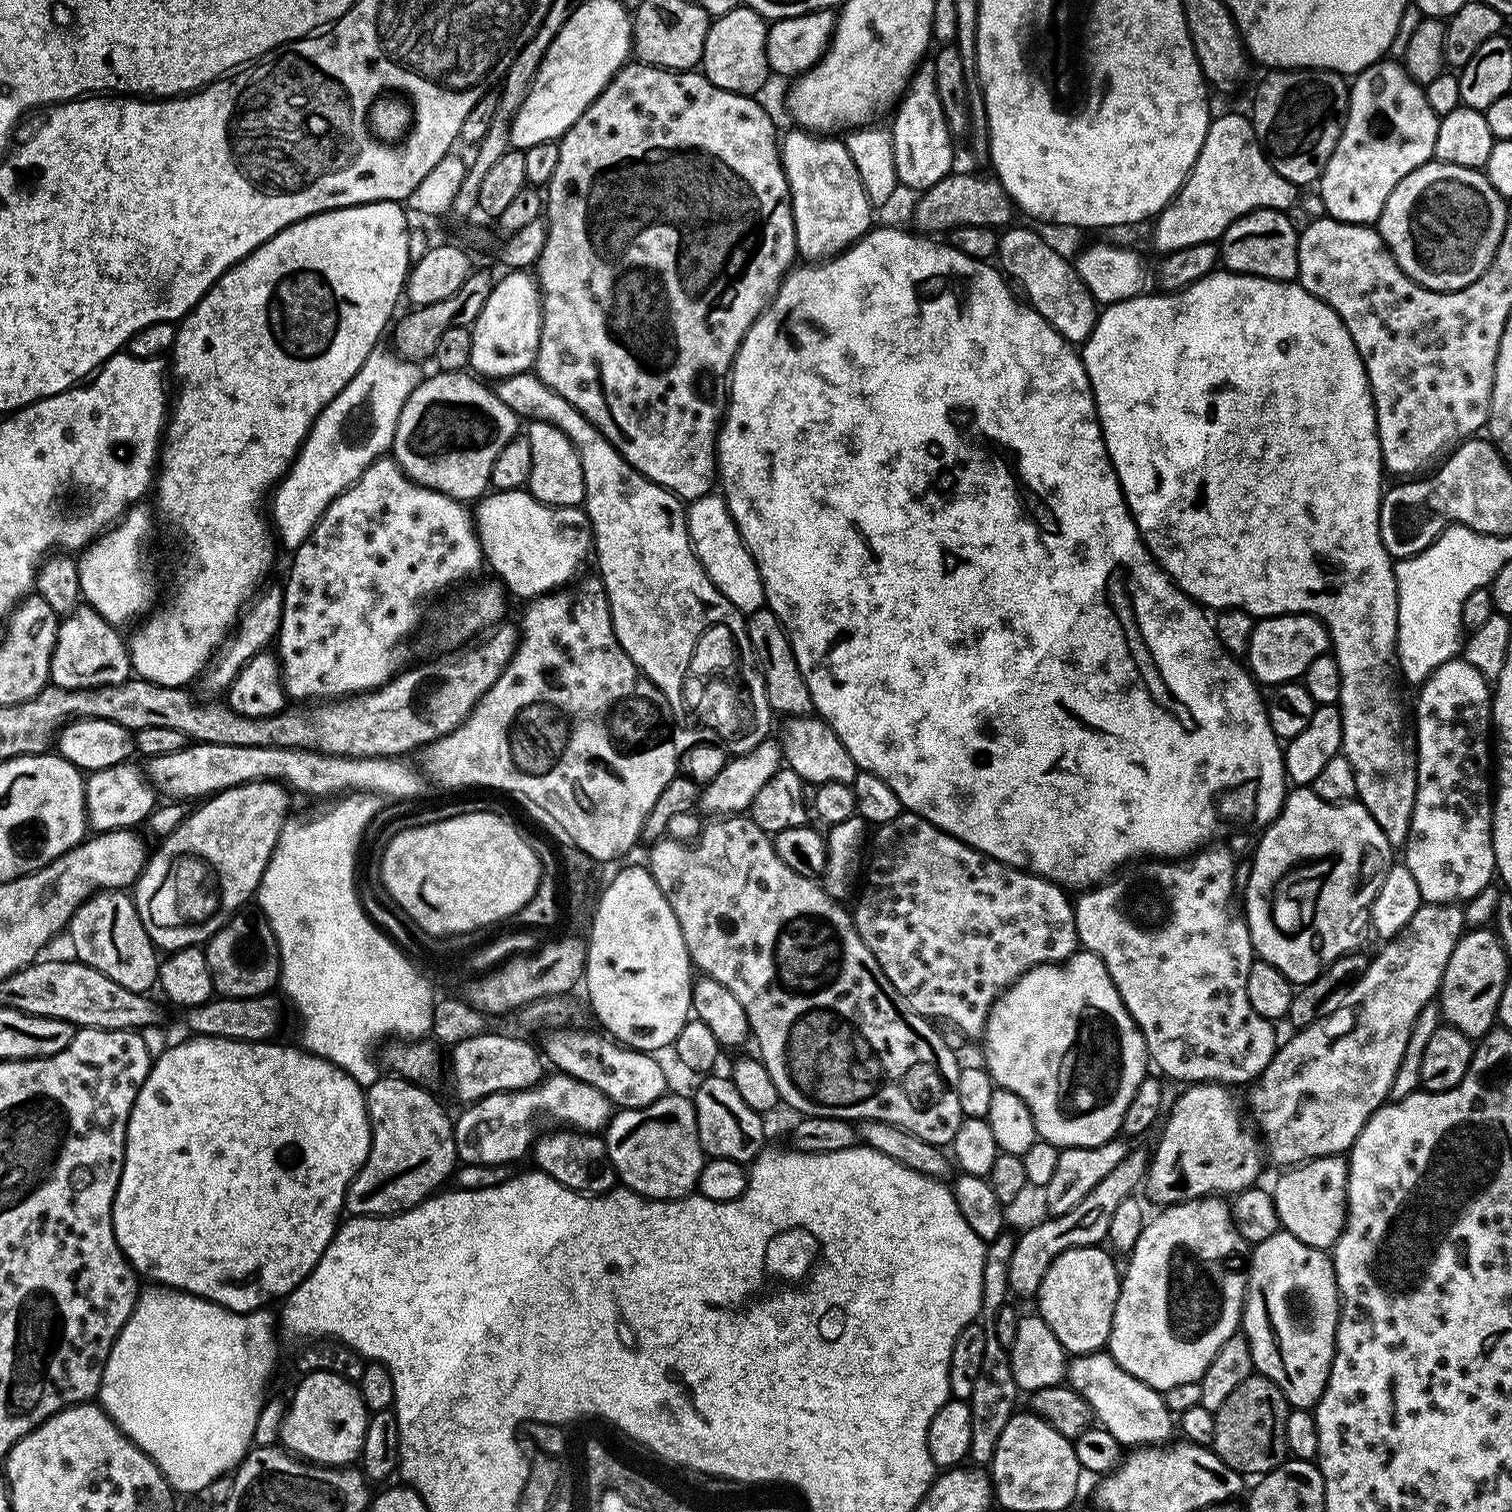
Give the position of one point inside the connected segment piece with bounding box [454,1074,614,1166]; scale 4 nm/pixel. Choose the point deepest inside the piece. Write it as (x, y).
(497, 1129)

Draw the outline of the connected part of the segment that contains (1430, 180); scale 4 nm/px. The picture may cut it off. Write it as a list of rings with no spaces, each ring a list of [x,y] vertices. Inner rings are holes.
[[[1433,159],[1406,174],[1406,178],[1394,186],[1390,198],[1386,198],[1386,206],[1378,221],[1378,231],[1400,269],[1415,284],[1421,284],[1432,292],[1457,292],[1470,286],[1470,282],[1478,279],[1490,266],[1502,242],[1506,222],[1510,219],[1510,212],[1504,204],[1507,204],[1505,197],[1500,196],[1494,186],[1490,186],[1483,171],[1457,164],[1443,164],[1441,160]]]

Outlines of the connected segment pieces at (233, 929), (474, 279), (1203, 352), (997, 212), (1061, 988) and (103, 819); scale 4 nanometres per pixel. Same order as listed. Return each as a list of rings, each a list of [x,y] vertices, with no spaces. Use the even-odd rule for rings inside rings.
[[[241,910],[219,928],[206,945],[213,989],[220,996],[262,996],[277,987],[280,978],[280,946],[267,916],[259,910]]]
[[[474,270],[466,278],[466,282],[462,282],[462,286],[458,286],[454,294],[450,294],[450,298],[442,298],[442,302],[422,304],[408,310],[412,312],[406,313],[400,321],[399,319],[395,321],[395,324],[397,323],[396,345],[394,345],[396,355],[405,360],[417,362],[424,362],[427,356],[429,359],[435,353],[438,338],[442,338],[446,330],[471,326],[478,318],[478,314],[482,314],[482,306],[486,306],[486,298],[490,298],[493,283],[494,276],[491,276],[490,273]]]
[[[1216,270],[1216,271],[1213,271],[1213,272],[1212,272],[1212,273],[1211,273],[1211,274],[1209,274],[1209,275],[1207,275],[1207,276],[1204,276],[1204,277],[1203,277],[1203,278],[1202,278],[1202,279],[1200,279],[1200,280],[1195,280],[1195,282],[1194,282],[1194,283],[1193,283],[1193,284],[1190,284],[1190,285],[1188,285],[1188,287],[1187,287],[1187,288],[1182,288],[1182,289],[1180,289],[1180,291],[1179,291],[1179,292],[1174,292],[1174,293],[1171,293],[1171,294],[1159,294],[1159,295],[1160,295],[1160,296],[1148,296],[1148,295],[1149,295],[1149,294],[1141,294],[1141,295],[1138,295],[1138,296],[1135,296],[1135,297],[1134,297],[1134,298],[1130,298],[1130,299],[1129,299],[1129,300],[1123,300],[1123,301],[1122,301],[1122,302],[1118,302],[1118,303],[1117,303],[1117,304],[1110,304],[1110,305],[1107,305],[1107,307],[1105,307],[1105,308],[1104,308],[1104,309],[1103,309],[1103,311],[1101,311],[1101,312],[1100,312],[1100,313],[1099,313],[1099,315],[1097,315],[1097,317],[1096,317],[1096,325],[1095,325],[1095,326],[1094,326],[1094,330],[1093,330],[1093,331],[1092,331],[1092,333],[1091,333],[1091,334],[1089,334],[1089,335],[1088,335],[1088,339],[1087,339],[1087,340],[1085,340],[1085,341],[1083,341],[1083,344],[1082,344],[1082,359],[1083,359],[1083,361],[1084,361],[1084,369],[1085,369],[1085,370],[1086,370],[1086,374],[1087,374],[1087,375],[1088,375],[1088,381],[1089,381],[1089,382],[1090,382],[1090,386],[1091,386],[1091,387],[1092,387],[1092,400],[1093,400],[1093,401],[1094,401],[1094,402],[1095,402],[1095,403],[1096,403],[1096,416],[1097,416],[1097,418],[1099,418],[1099,419],[1100,419],[1100,429],[1101,429],[1101,430],[1102,430],[1102,434],[1103,434],[1103,435],[1104,435],[1104,445],[1105,445],[1105,446],[1106,446],[1106,450],[1107,450],[1107,451],[1108,451],[1108,457],[1110,457],[1110,459],[1112,459],[1112,465],[1113,465],[1113,466],[1114,466],[1114,470],[1115,470],[1115,471],[1116,471],[1116,476],[1117,476],[1117,478],[1119,478],[1119,479],[1120,479],[1120,488],[1121,488],[1121,489],[1122,489],[1122,491],[1124,491],[1124,500],[1125,500],[1125,501],[1126,501],[1126,503],[1127,503],[1127,504],[1128,504],[1128,508],[1129,508],[1129,510],[1131,510],[1131,512],[1132,512],[1132,516],[1133,516],[1133,517],[1134,517],[1134,519],[1135,519],[1135,520],[1136,520],[1136,529],[1137,529],[1137,530],[1139,530],[1139,532],[1140,532],[1140,534],[1141,534],[1141,537],[1142,537],[1142,539],[1143,539],[1143,542],[1144,542],[1144,544],[1145,544],[1145,546],[1147,546],[1147,547],[1148,547],[1148,551],[1149,551],[1149,552],[1151,552],[1151,553],[1152,553],[1152,557],[1153,557],[1153,558],[1155,558],[1155,559],[1156,559],[1156,563],[1157,563],[1157,564],[1159,564],[1159,565],[1160,565],[1160,567],[1161,567],[1161,568],[1163,568],[1163,569],[1164,569],[1164,571],[1165,571],[1165,572],[1167,572],[1167,573],[1168,573],[1168,577],[1169,577],[1169,578],[1171,578],[1171,580],[1173,580],[1173,582],[1174,582],[1174,583],[1175,583],[1175,584],[1176,584],[1176,585],[1177,585],[1177,586],[1179,586],[1179,587],[1180,587],[1180,589],[1182,589],[1182,590],[1183,590],[1183,592],[1184,592],[1184,593],[1186,593],[1186,595],[1188,595],[1188,597],[1190,597],[1190,599],[1191,599],[1191,600],[1195,600],[1195,601],[1196,601],[1196,603],[1197,603],[1197,604],[1199,604],[1199,605],[1201,605],[1201,606],[1203,606],[1203,607],[1204,607],[1204,608],[1205,608],[1205,609],[1208,609],[1208,610],[1219,610],[1219,609],[1221,609],[1221,608],[1242,608],[1242,609],[1244,609],[1244,611],[1245,611],[1245,612],[1248,612],[1248,613],[1249,613],[1249,614],[1251,614],[1251,615],[1252,615],[1252,617],[1253,617],[1253,618],[1267,618],[1267,617],[1270,617],[1270,616],[1287,616],[1287,615],[1289,615],[1289,614],[1307,614],[1307,615],[1309,615],[1309,616],[1314,616],[1314,617],[1316,617],[1316,619],[1317,619],[1317,620],[1319,620],[1319,621],[1320,621],[1320,623],[1321,623],[1321,624],[1323,624],[1323,625],[1324,625],[1324,627],[1325,627],[1325,628],[1327,628],[1327,630],[1328,630],[1328,639],[1329,639],[1329,641],[1330,641],[1330,648],[1331,648],[1331,651],[1332,651],[1332,652],[1333,652],[1333,653],[1334,653],[1334,655],[1335,655],[1335,657],[1336,657],[1336,661],[1337,661],[1337,662],[1338,662],[1338,670],[1339,670],[1339,671],[1340,671],[1340,673],[1341,673],[1341,674],[1342,674],[1342,678],[1343,678],[1343,679],[1344,679],[1344,691],[1343,691],[1343,693],[1342,693],[1342,695],[1341,695],[1341,697],[1340,697],[1340,702],[1339,702],[1339,705],[1338,705],[1338,707],[1339,707],[1339,710],[1340,710],[1340,713],[1341,713],[1341,714],[1342,714],[1342,754],[1343,754],[1343,756],[1345,756],[1345,758],[1347,758],[1347,759],[1348,759],[1348,761],[1349,761],[1349,762],[1350,762],[1350,766],[1351,766],[1351,767],[1352,767],[1352,768],[1353,768],[1353,770],[1354,770],[1354,778],[1355,778],[1355,779],[1356,779],[1356,794],[1357,794],[1357,797],[1358,797],[1358,800],[1359,800],[1359,803],[1361,803],[1361,804],[1363,804],[1363,806],[1364,806],[1364,808],[1365,808],[1365,810],[1366,810],[1366,811],[1367,811],[1367,812],[1368,812],[1368,813],[1369,813],[1369,814],[1371,814],[1371,816],[1372,816],[1372,817],[1373,817],[1373,818],[1374,818],[1374,822],[1378,822],[1378,823],[1379,823],[1379,824],[1380,824],[1380,828],[1392,828],[1392,836],[1400,836],[1400,820],[1412,820],[1412,811],[1411,811],[1411,810],[1409,810],[1409,809],[1408,809],[1408,756],[1400,756],[1400,748],[1408,748],[1408,744],[1416,744],[1416,742],[1408,742],[1408,739],[1409,739],[1409,738],[1410,738],[1410,737],[1412,737],[1412,736],[1413,736],[1413,735],[1414,735],[1414,732],[1413,732],[1413,729],[1412,729],[1412,728],[1411,728],[1411,727],[1410,727],[1410,708],[1409,708],[1409,705],[1408,705],[1408,708],[1407,708],[1407,706],[1406,706],[1406,705],[1404,705],[1404,688],[1405,688],[1405,685],[1404,685],[1404,684],[1403,684],[1403,683],[1402,683],[1402,677],[1401,677],[1401,674],[1400,674],[1400,670],[1399,670],[1399,667],[1398,667],[1398,665],[1397,665],[1397,663],[1396,663],[1396,570],[1395,570],[1395,567],[1394,567],[1394,560],[1393,560],[1393,557],[1391,557],[1391,556],[1389,556],[1389,554],[1388,554],[1388,551],[1387,551],[1387,550],[1386,550],[1386,546],[1382,546],[1382,534],[1381,534],[1381,533],[1380,533],[1380,531],[1379,531],[1379,530],[1378,530],[1378,514],[1379,514],[1379,513],[1380,513],[1380,498],[1381,498],[1381,495],[1382,495],[1382,487],[1381,487],[1381,488],[1380,488],[1380,472],[1381,472],[1381,473],[1382,473],[1382,461],[1381,461],[1381,458],[1380,458],[1380,439],[1379,439],[1379,438],[1378,438],[1378,434],[1377,434],[1377,433],[1376,433],[1376,407],[1375,407],[1375,406],[1374,406],[1374,402],[1373,402],[1373,401],[1372,401],[1372,387],[1370,387],[1370,386],[1369,386],[1369,385],[1368,385],[1368,375],[1367,375],[1367,374],[1366,374],[1366,370],[1365,370],[1365,369],[1364,369],[1364,363],[1363,363],[1363,362],[1362,362],[1362,358],[1361,358],[1361,357],[1360,357],[1360,355],[1359,355],[1359,354],[1358,354],[1358,350],[1357,350],[1357,349],[1356,349],[1356,347],[1355,347],[1355,346],[1354,346],[1354,342],[1353,342],[1353,341],[1352,341],[1352,339],[1351,339],[1351,338],[1350,338],[1350,334],[1349,334],[1349,333],[1348,333],[1348,331],[1347,331],[1347,330],[1346,330],[1346,326],[1345,326],[1345,325],[1344,325],[1344,323],[1343,323],[1343,322],[1342,322],[1342,318],[1341,318],[1341,317],[1340,317],[1340,315],[1338,315],[1338,313],[1337,313],[1337,312],[1335,312],[1335,311],[1334,311],[1334,309],[1333,309],[1333,308],[1331,308],[1331,306],[1330,306],[1330,305],[1329,305],[1329,304],[1327,304],[1327,303],[1326,303],[1326,302],[1322,302],[1322,301],[1321,301],[1321,300],[1319,300],[1319,298],[1318,298],[1318,297],[1316,297],[1316,296],[1315,296],[1315,295],[1314,295],[1314,294],[1310,294],[1310,293],[1309,293],[1309,292],[1308,292],[1308,291],[1306,291],[1306,289],[1305,289],[1305,288],[1303,288],[1303,287],[1302,287],[1302,286],[1301,286],[1301,284],[1300,284],[1300,283],[1299,283],[1299,282],[1289,282],[1289,281],[1286,281],[1286,280],[1267,280],[1267,279],[1266,279],[1266,278],[1262,278],[1262,277],[1261,277],[1261,276],[1246,276],[1246,275],[1243,275],[1243,274],[1241,274],[1241,273],[1238,273],[1238,272],[1229,272],[1229,271],[1227,271],[1227,270]]]
[[[958,172],[942,178],[934,186],[925,188],[919,193],[920,201],[917,202],[912,216],[916,219],[915,227],[921,233],[948,234],[952,229],[962,226],[982,226],[1000,230],[1013,223],[1014,201],[999,180],[995,178],[987,180],[984,176],[971,176],[968,172]]]
[[[1077,950],[1067,960],[1058,964],[1039,964],[1037,968],[1032,968],[1026,974],[1022,974],[1009,988],[1005,988],[988,1010],[988,1020],[984,1023],[982,1033],[983,1040],[983,1067],[987,1068],[993,1081],[999,1087],[1018,1094],[1018,1098],[1022,1098],[1022,1102],[1026,1102],[1026,1106],[1034,1118],[1037,1137],[1055,1144],[1061,1150],[1066,1148],[1093,1148],[1113,1139],[1120,1132],[1120,1123],[1126,1114],[1126,1106],[1130,1106],[1130,1098],[1134,1098],[1134,1090],[1138,1090],[1138,1086],[1144,1081],[1146,1075],[1144,1067],[1149,1067],[1150,1064],[1148,1049],[1144,1046],[1144,1036],[1126,1010],[1126,1006],[1106,970],[1102,958],[1087,950]]]
[[[135,763],[115,764],[91,773],[84,782],[84,810],[86,820],[97,833],[116,832],[119,828],[135,829],[151,817],[157,807],[157,793],[146,779],[145,773],[135,768]]]

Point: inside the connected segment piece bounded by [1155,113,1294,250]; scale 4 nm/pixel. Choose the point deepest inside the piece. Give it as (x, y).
(1232, 176)

